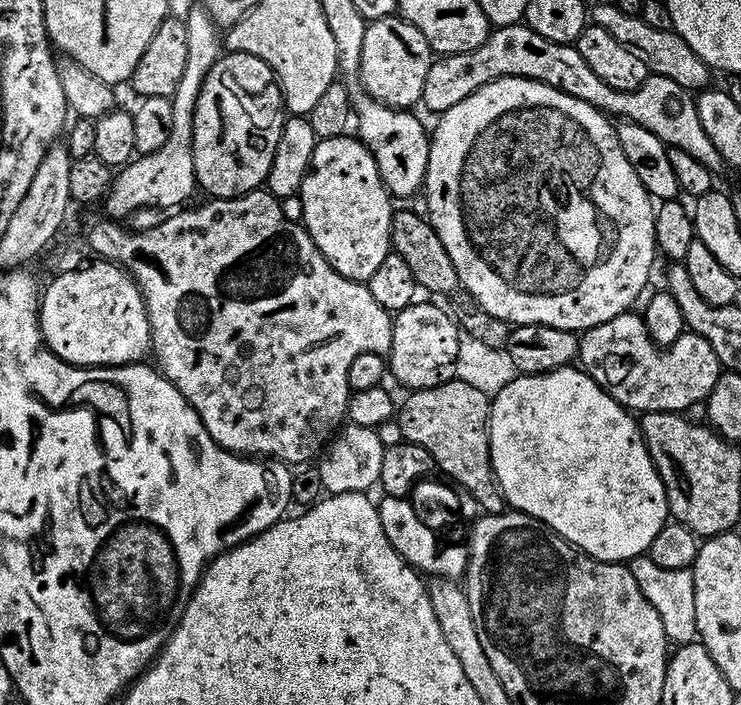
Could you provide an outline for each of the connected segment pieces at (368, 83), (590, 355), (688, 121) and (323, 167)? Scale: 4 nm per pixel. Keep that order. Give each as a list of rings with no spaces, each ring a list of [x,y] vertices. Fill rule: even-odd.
[[[399,15],[387,16],[367,25],[358,80],[364,91],[380,104],[392,109],[412,110],[424,99],[424,87],[434,68],[432,59],[432,48],[409,20]]]
[[[629,312],[616,317],[608,323],[590,329],[579,339],[581,369],[593,381],[615,398],[620,405],[636,414],[645,413],[685,413],[695,402],[705,401],[710,392],[706,388],[688,388],[688,392],[668,392],[668,384],[676,384],[676,364],[666,352],[661,352],[649,334],[643,317]],[[664,384],[664,388],[660,388]]]
[[[649,75],[641,87],[630,92],[609,88],[606,106],[609,113],[616,112],[624,116],[620,118],[650,130],[669,149],[676,148],[686,152],[708,172],[718,174],[722,170],[725,171],[724,159],[718,153],[714,142],[711,142],[710,136],[706,134],[705,127],[702,126],[693,95],[670,78]]]
[[[351,134],[332,136],[329,140],[321,139],[317,143],[298,200],[384,200],[389,195],[374,154],[363,141]]]

